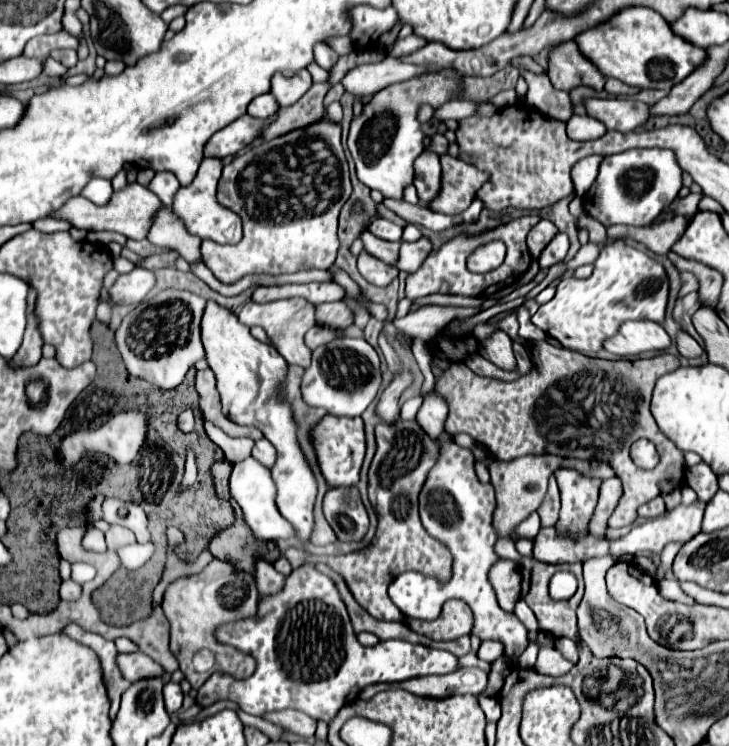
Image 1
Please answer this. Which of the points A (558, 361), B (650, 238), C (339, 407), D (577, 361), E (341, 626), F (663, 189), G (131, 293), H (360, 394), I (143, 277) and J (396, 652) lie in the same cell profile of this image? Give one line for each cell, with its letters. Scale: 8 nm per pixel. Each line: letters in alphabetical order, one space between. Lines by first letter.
A D
B
C H
E J
F
G I

